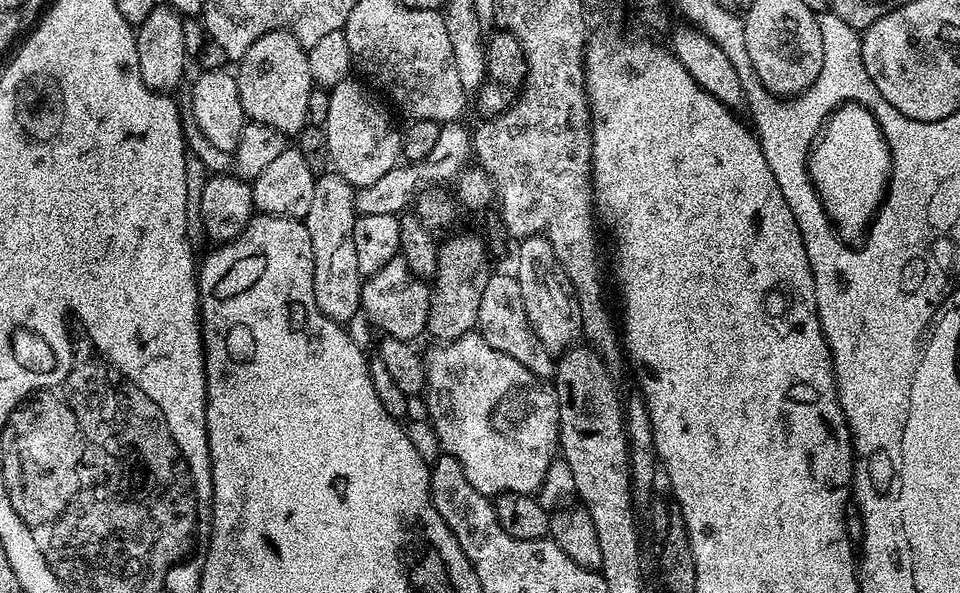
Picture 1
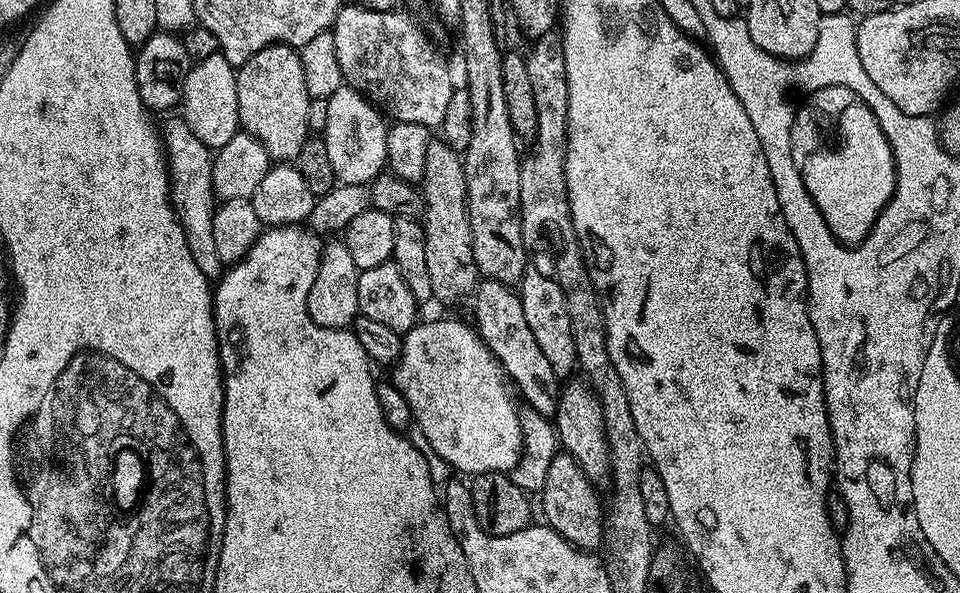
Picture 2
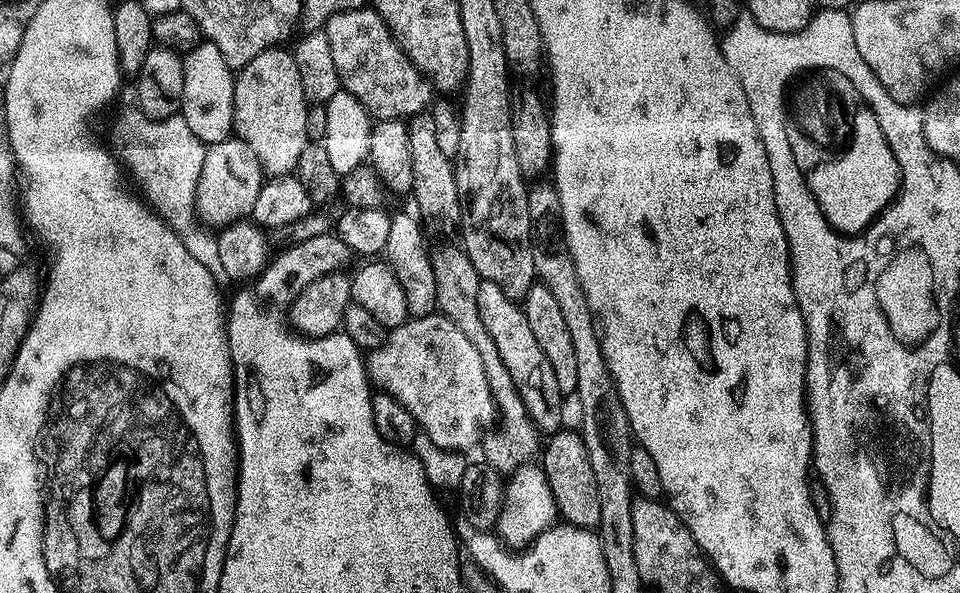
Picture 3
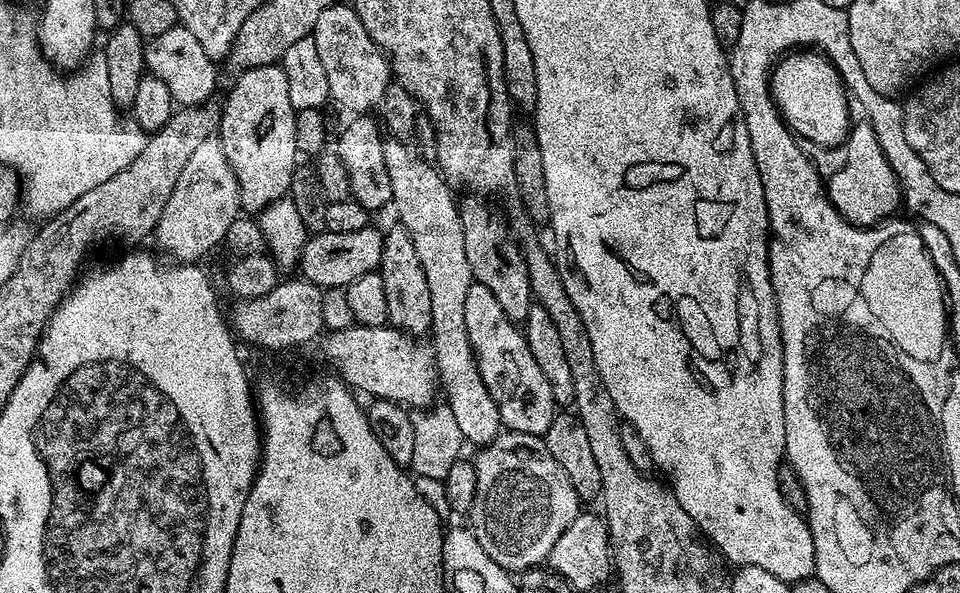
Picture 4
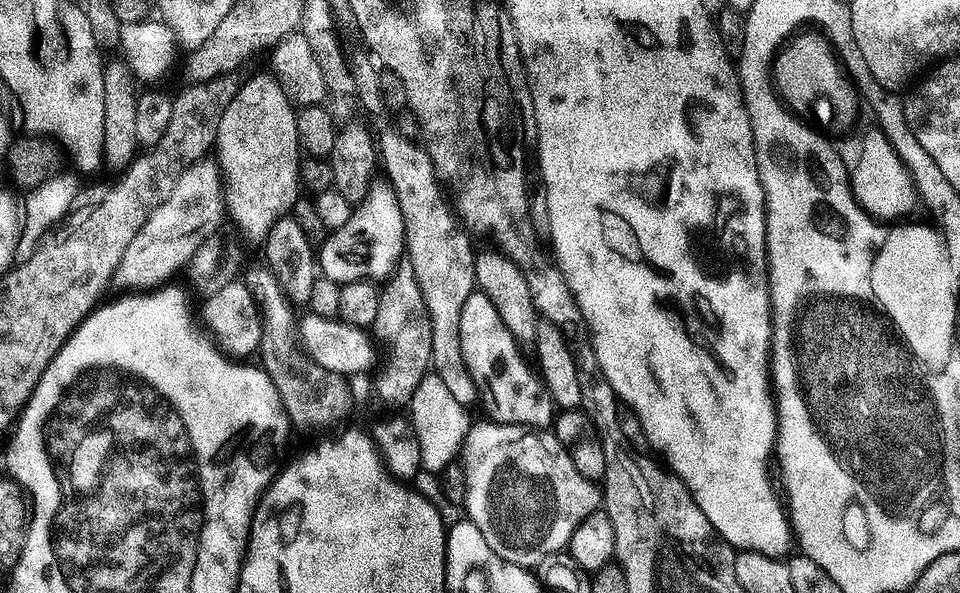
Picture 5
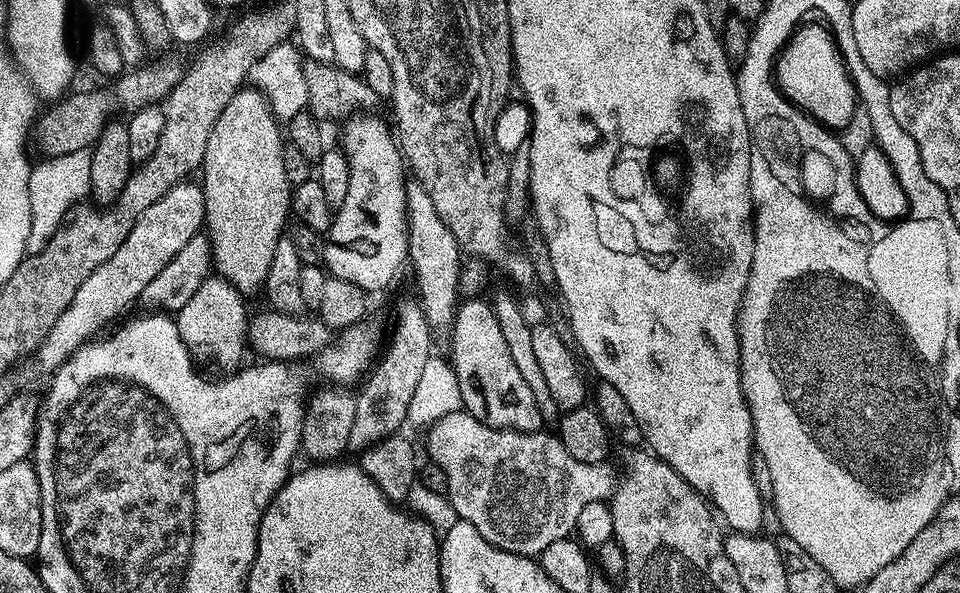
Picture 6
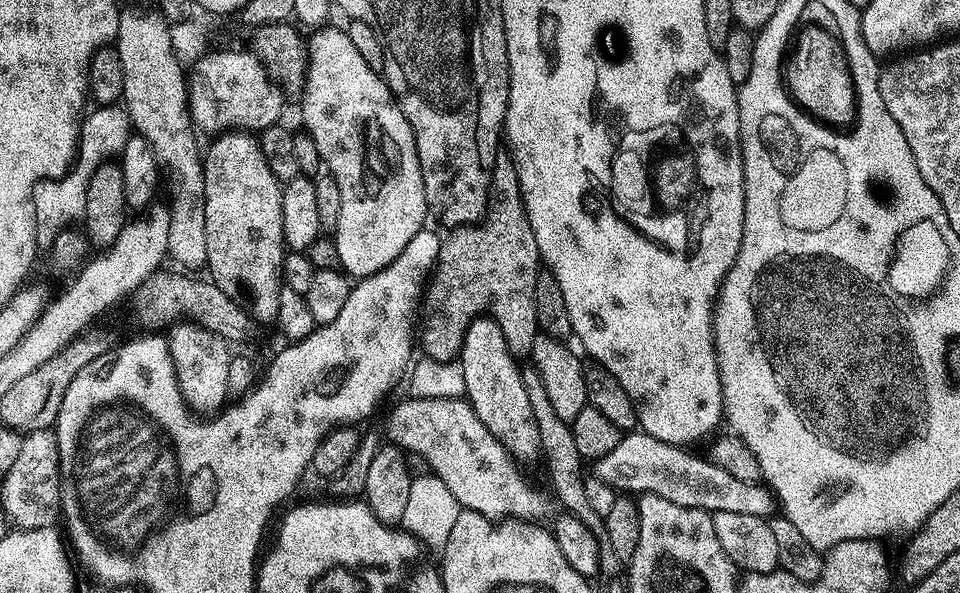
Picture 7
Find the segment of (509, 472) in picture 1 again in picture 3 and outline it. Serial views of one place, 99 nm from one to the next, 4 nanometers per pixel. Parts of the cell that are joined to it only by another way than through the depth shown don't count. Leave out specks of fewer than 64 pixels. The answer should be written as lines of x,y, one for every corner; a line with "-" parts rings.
439,314
409,318
402,326
391,329
382,343
367,353
366,369
369,381
379,391
402,402
422,432
444,449
467,450
476,440
480,422
488,415
493,415
492,395
488,390
486,372
482,370
482,360
478,358
478,350
470,346
466,334
462,334
454,322

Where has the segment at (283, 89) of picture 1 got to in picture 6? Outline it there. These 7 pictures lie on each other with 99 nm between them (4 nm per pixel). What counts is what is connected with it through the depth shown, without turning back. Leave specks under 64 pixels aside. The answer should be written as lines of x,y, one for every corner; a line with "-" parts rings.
250,86
241,87
226,102
226,110
218,114
206,141
204,228
212,245
214,272
245,298
263,289
274,246
285,235
290,220
294,185
282,170
283,145
281,125
263,95

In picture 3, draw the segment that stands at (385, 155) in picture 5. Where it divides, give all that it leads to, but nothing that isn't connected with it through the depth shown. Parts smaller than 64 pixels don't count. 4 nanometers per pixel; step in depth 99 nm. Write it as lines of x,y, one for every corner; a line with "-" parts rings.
455,243
444,244
432,252
434,266
434,282
436,283
436,307
439,315
446,317
462,334
466,334
470,346
478,350
478,358
482,360
482,370
486,372
488,390
492,395
495,411
500,412
500,429
492,432
484,440
483,463
496,469
501,474
511,474
517,468
527,465
532,455
537,455
536,439
538,433
535,424
528,417
524,403
514,386
506,366
502,366
502,358
498,358
498,346
494,346
494,338
486,334
486,326
482,326
482,318
478,314
478,286
481,279
478,270
469,262
463,247

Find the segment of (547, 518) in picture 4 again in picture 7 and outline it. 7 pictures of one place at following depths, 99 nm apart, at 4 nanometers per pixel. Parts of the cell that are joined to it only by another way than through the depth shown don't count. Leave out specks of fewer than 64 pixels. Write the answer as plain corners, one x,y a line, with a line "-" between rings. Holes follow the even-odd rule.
454,397
426,398
425,400
406,398
396,408
392,422
388,426
387,439
403,448
405,453
422,454
429,469
450,489
450,494
460,503
461,509
477,512
493,522
540,522
548,512
544,496
520,473
521,465
486,426
474,414
467,399
-
633,430
621,435
618,446
614,446
610,454
595,461
594,476
621,493
636,492
635,494
661,496
666,498
666,502
674,502
677,506
687,508
700,508
703,512
754,514
765,518
773,515
774,493
771,488
761,483
738,482
734,475
720,469
708,458
702,460
688,452
691,451
675,444
658,442
658,438
642,430

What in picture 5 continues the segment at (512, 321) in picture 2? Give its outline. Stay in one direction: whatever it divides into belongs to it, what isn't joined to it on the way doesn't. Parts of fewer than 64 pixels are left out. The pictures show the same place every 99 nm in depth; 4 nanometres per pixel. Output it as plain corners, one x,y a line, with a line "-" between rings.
474,290
466,303
462,305
462,322
460,323
460,337
462,338
462,358
466,362
466,370
474,386
479,407
484,407
484,412
493,424
522,424
525,428
548,430
554,424
554,405
550,394
544,388
544,381
533,370
533,367
524,361
525,353
514,342
510,330
494,310
494,305
486,294

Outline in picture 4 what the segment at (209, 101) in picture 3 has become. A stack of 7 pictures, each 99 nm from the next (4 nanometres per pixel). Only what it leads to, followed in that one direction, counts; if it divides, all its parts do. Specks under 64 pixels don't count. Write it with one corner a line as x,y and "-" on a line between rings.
177,26
166,30
166,34
158,34
147,41
144,50
144,63
147,71
153,76
162,78
168,86
172,99
180,106
203,106
213,99
212,91
216,88
217,61
202,46
202,42
189,28

